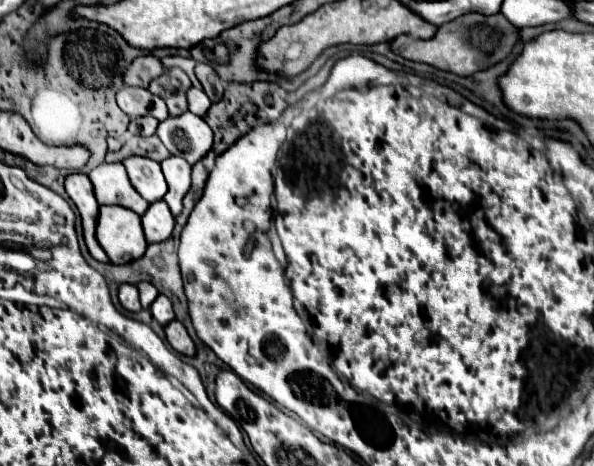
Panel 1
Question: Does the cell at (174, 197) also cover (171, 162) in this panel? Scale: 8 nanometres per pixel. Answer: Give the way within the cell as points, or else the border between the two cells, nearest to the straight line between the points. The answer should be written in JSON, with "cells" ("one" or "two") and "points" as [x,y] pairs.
{"cells":"one","points":[[175,180]]}

